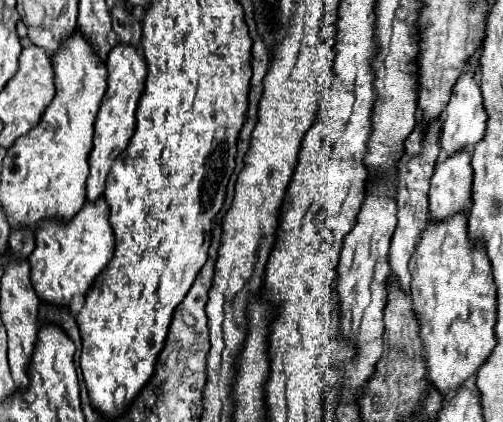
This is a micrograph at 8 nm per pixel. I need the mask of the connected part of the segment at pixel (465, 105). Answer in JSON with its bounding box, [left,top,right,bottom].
[441,72,487,156]

